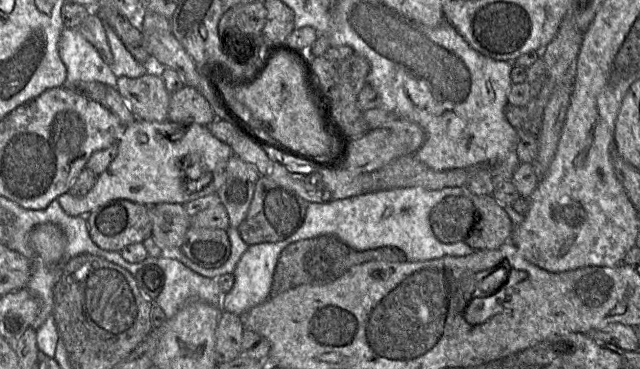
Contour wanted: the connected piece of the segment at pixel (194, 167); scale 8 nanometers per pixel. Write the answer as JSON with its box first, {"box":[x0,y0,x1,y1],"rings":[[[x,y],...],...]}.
{"box":[56,119,233,216],"rings":[[[136,119],[123,127],[118,139],[118,153],[101,173],[94,187],[82,198],[68,192],[56,200],[70,216],[85,216],[116,199],[125,199],[146,206],[159,203],[180,203],[216,193],[226,180],[226,167],[233,150],[216,138],[207,125],[183,124]]]}

